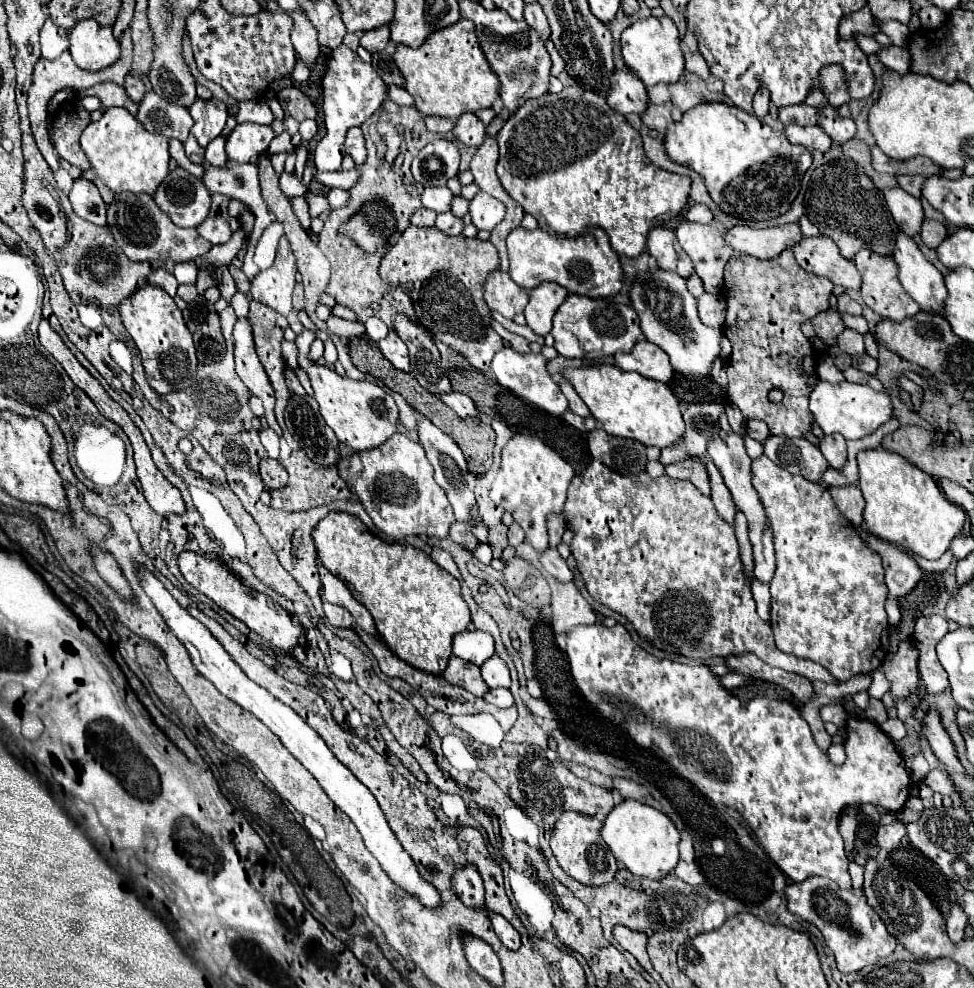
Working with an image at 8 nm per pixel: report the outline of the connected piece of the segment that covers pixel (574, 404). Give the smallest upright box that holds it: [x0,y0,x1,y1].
[561,387,591,417]

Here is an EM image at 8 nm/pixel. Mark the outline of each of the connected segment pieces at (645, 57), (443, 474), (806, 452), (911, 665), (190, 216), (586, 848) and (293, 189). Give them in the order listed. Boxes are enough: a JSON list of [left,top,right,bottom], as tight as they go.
[[621,17,685,87],[417,419,489,543],[763,435,829,483],[883,641,919,699],[153,167,211,227],[551,811,617,887],[280,173,306,198]]

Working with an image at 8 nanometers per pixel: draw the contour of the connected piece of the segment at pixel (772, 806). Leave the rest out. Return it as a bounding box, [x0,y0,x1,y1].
[567,623,911,889]

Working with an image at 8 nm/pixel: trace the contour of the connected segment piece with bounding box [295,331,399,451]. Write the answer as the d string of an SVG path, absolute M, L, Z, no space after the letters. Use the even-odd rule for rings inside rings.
M303 331L295 339L295 345L299 349L299 367L311 379L315 399L321 407L321 415L323 415L325 423L333 429L337 439L353 451L367 451L367 449L379 447L381 443L385 443L389 437L393 437L397 433L399 409L397 409L393 397L379 385L373 385L369 381L353 381L349 377L341 377L327 365L319 365L317 361L309 359L309 349L311 349L313 339L315 339L315 335L311 331Z

